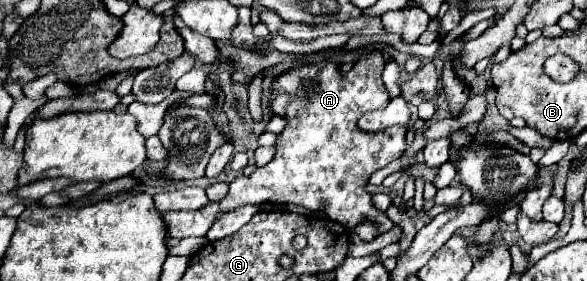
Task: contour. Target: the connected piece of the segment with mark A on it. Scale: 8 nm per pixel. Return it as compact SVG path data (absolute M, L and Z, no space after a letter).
M370 51L366 57L356 61L356 65L346 75L342 75L334 63L324 61L324 63L320 63L320 67L312 63L312 65L306 65L306 69L292 69L290 73L278 77L274 81L274 91L272 91L272 111L276 115L286 117L288 125L282 133L278 133L278 141L276 141L278 149L276 149L274 159L270 163L266 163L264 167L258 167L250 176L238 175L236 179L232 179L228 195L220 203L208 203L206 207L202 207L198 211L160 213L162 221L168 229L168 235L178 237L178 239L204 237L208 233L208 229L212 227L218 213L232 211L242 205L256 205L256 203L296 203L296 205L302 205L310 211L320 209L328 219L342 223L350 231L354 231L364 219L376 223L378 235L390 231L394 227L394 223L388 219L386 213L382 213L378 207L374 207L372 195L364 187L374 171L386 167L388 163L392 163L394 159L400 159L404 155L406 127L394 125L394 127L380 129L376 133L364 133L356 125L356 121L362 113L368 113L374 109L384 109L390 101L388 91L382 83L382 65L386 65L384 57L378 51Z

